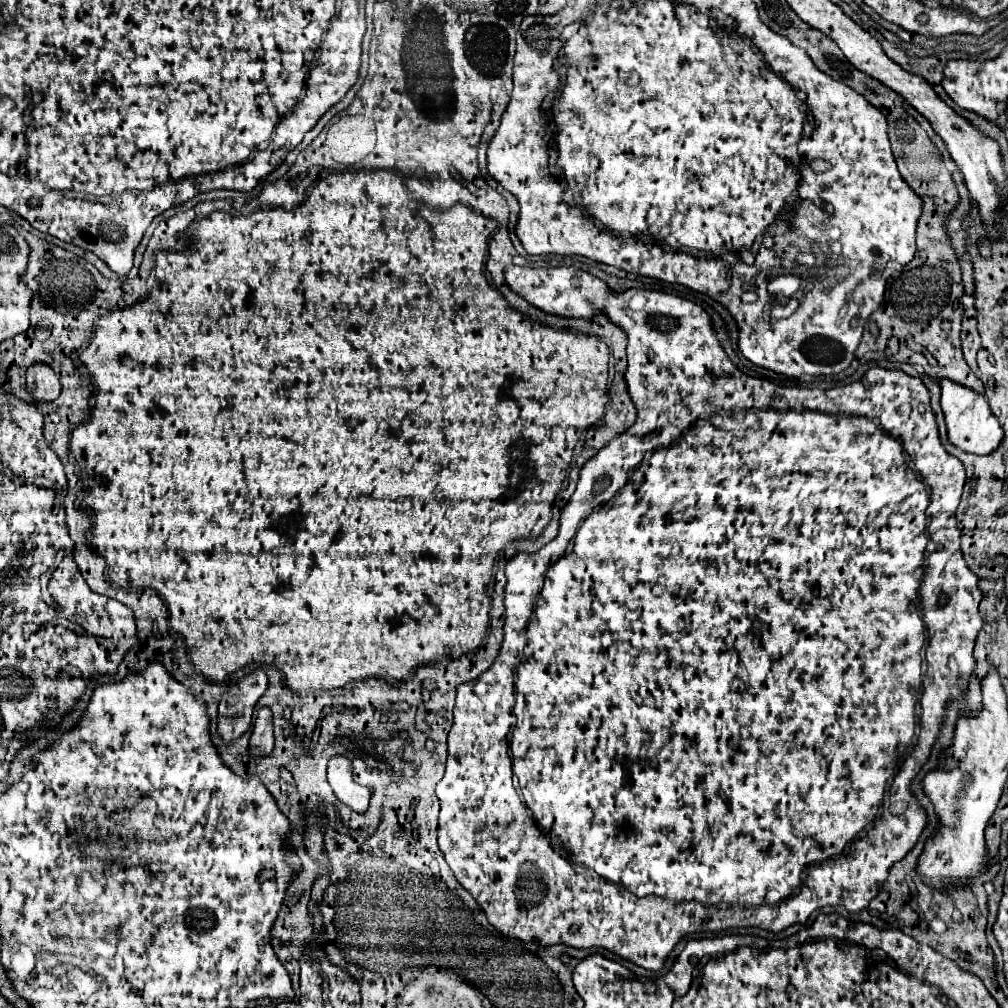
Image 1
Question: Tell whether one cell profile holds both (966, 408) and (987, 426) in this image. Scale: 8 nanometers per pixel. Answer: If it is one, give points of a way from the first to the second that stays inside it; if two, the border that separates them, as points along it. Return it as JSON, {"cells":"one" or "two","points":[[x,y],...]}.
{"cells":"one","points":[[974,422]]}

